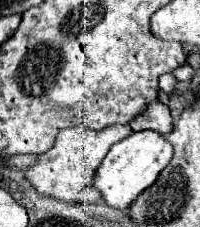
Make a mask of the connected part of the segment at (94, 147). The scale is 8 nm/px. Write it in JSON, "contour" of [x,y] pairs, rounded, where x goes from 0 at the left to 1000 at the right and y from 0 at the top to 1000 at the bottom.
{"contour":[[[365,555],[335,573],[305,573],[275,652],[255,670],[195,678],[195,705],[165,740],[125,758],[135,793],[165,811],[165,828],[225,863],[325,881],[325,890],[415,890],[415,899],[485,899],[495,846],[465,828],[465,775],[475,740],[525,696],[525,670],[595,617],[655,599],[665,573],[645,555],[535,555],[515,573],[455,573],[445,555]]]}

